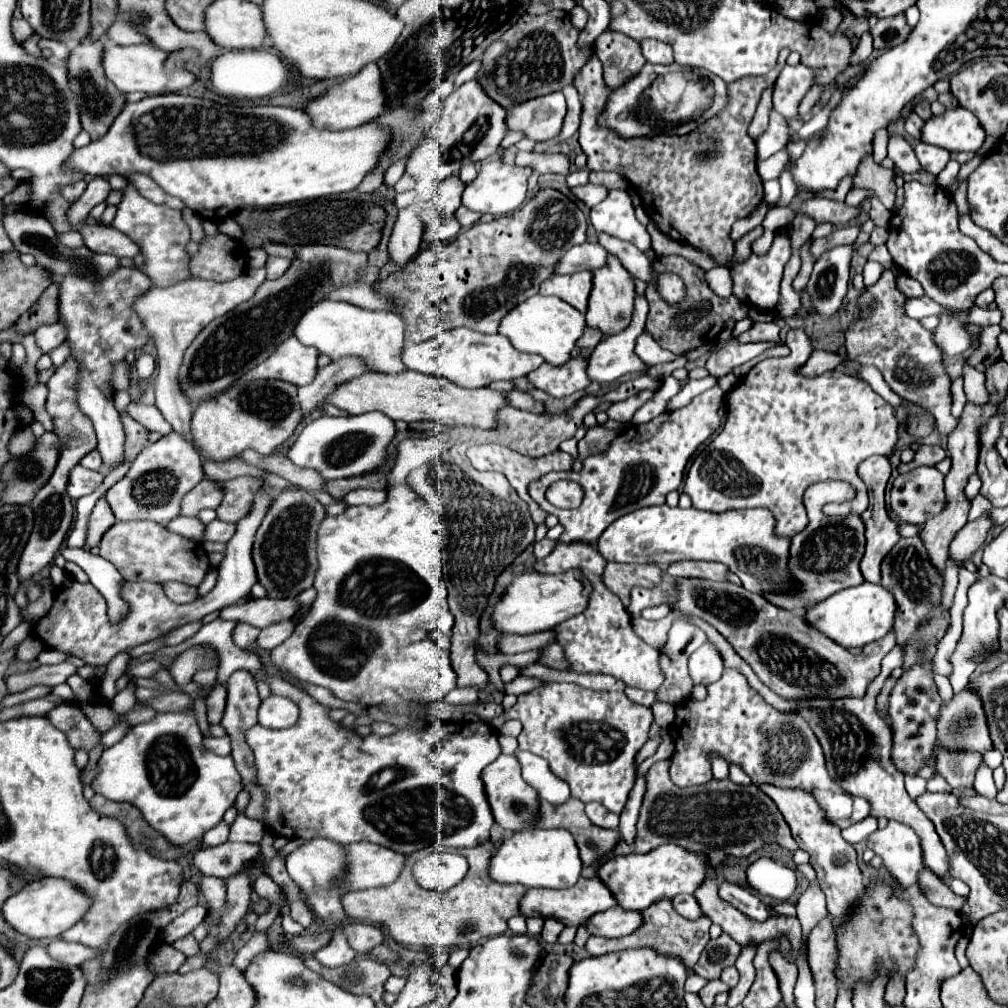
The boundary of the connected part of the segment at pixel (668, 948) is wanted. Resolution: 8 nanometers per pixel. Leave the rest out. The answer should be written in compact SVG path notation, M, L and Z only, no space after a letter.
M664 899L664 905L660 903L658 907L650 907L644 911L644 925L640 929L636 929L636 933L628 935L628 937L620 937L620 939L606 939L606 937L590 937L586 941L586 951L590 955L606 955L606 953L614 953L614 951L622 951L622 949L636 949L636 947L650 947L656 949L660 955L666 957L676 957L684 963L686 969L692 969L702 953L702 949L706 947L706 943L710 941L708 929L710 929L712 921L702 915L696 921L688 921L684 917L680 917L674 909L670 899Z

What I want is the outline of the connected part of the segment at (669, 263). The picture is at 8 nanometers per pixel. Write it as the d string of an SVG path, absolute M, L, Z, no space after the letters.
M680 255L656 257L652 263L652 269L656 273L676 273L684 281L684 287L686 287L684 301L680 301L678 305L674 306L667 304L652 285L646 287L649 304L646 329L650 331L650 335L662 349L668 349L668 351L680 355L680 353L696 349L704 343L712 343L716 339L716 335L724 329L726 321L730 321L730 319L740 321L748 315L748 307L740 299L722 299L716 293L712 293L712 289L704 281L704 269L692 265L688 259L684 259Z

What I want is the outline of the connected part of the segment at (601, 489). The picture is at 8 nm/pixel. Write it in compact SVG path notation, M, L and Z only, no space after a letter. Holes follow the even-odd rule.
M716 385L702 395L696 395L686 407L676 411L666 411L652 419L650 423L628 427L604 455L592 455L584 461L584 469L580 473L548 473L548 477L540 477L530 485L532 499L548 513L556 515L564 525L564 533L560 541L596 541L602 531L616 521L618 517L636 511L640 507L660 505L664 503L666 493L678 489L682 483L684 467L690 455L704 443L718 427L720 417L718 409L724 405L724 391ZM568 479L578 481L584 491L582 505L578 509L558 509L546 501L546 489L550 483Z

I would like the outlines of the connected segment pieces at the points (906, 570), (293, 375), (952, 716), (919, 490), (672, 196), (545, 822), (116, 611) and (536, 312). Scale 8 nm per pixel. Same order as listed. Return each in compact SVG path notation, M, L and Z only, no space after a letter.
M920 537L900 539L900 543L882 561L882 585L896 597L896 645L904 651L902 671L914 665L924 665L936 655L940 639L950 629L950 611L942 607L942 573L930 563L928 551Z
M290 337L288 341L284 341L284 345L278 345L272 357L268 357L262 365L258 365L256 369L240 377L234 383L234 387L254 381L254 379L280 379L296 387L308 385L316 377L316 369L318 369L316 359L318 359L316 349L300 345L296 337Z
M966 685L960 693L954 693L954 697L948 703L940 705L940 715L936 723L936 743L934 751L946 749L946 751L976 751L976 753L986 753L992 749L992 739L986 723L986 713L980 701L980 695Z
M918 467L900 475L890 489L890 507L906 523L924 525L944 509L944 475L936 467Z
M782 49L776 69L772 69L768 75L742 77L742 79L730 83L728 95L732 97L732 101L728 101L728 109L724 109L724 113L720 113L720 117L714 117L712 121L706 121L704 125L700 125L690 135L682 135L682 137L658 135L658 137L634 137L634 139L622 139L614 131L602 129L598 125L598 117L604 113L610 93L614 89L610 89L604 83L600 59L596 55L592 55L588 65L584 65L584 71L580 75L576 75L576 81L574 81L574 87L582 95L584 111L582 111L582 123L580 123L580 147L588 157L588 169L590 171L618 171L622 177L626 177L634 185L636 193L640 195L646 213L652 217L652 221L658 225L658 229L664 235L668 235L670 239L688 243L700 251L708 253L716 263L732 261L732 257L734 257L734 241L730 237L732 223L740 217L750 215L758 207L758 203L764 199L762 179L756 171L756 145L748 137L746 129L754 117L754 111L756 111L762 91L776 81L788 55L790 55L790 51Z
M570 797L562 805L552 805L540 799L540 819L536 827L564 827L572 833L576 845L580 847L580 857L584 865L592 865L606 857L622 841L616 829L600 829L592 825L584 813L584 803Z
M66 547L62 555L66 561L74 561L78 567L84 569L84 573L90 577L90 583L106 599L110 621L120 623L128 613L128 603L122 597L122 585L124 585L122 573L110 561L106 561L100 555L92 555L86 549Z
M544 295L530 297L528 301L516 305L516 309L512 309L512 313L508 313L508 317L504 317L504 321L500 323L500 333L506 335L516 349L542 355L546 363L556 367L572 359L572 351L576 347L576 341L582 337L584 329L586 319L578 309L574 309L572 305L558 297Z

